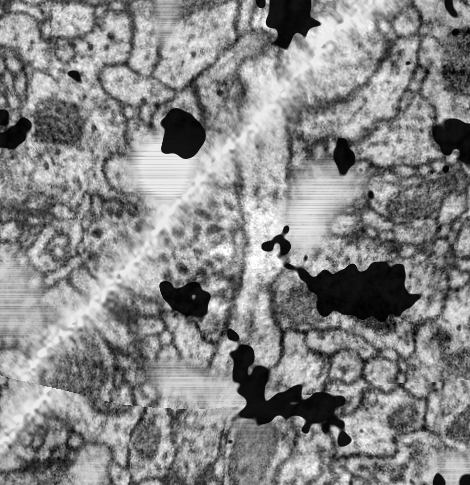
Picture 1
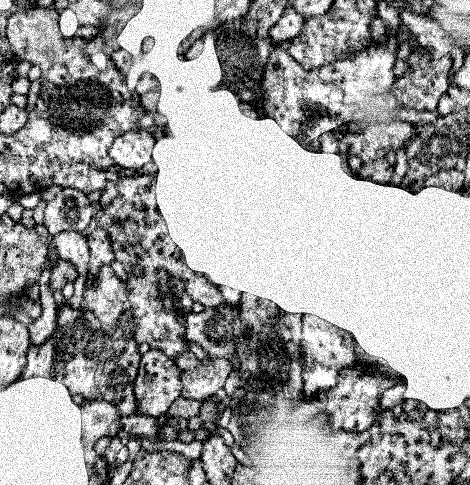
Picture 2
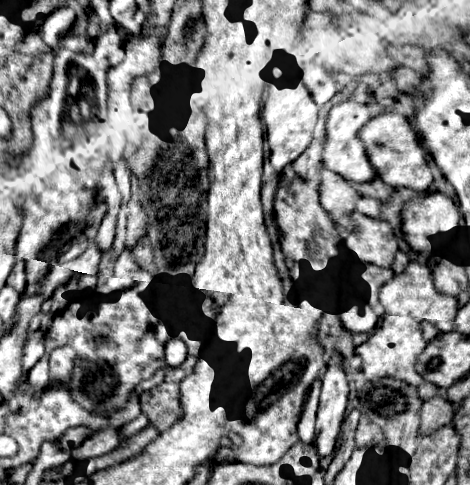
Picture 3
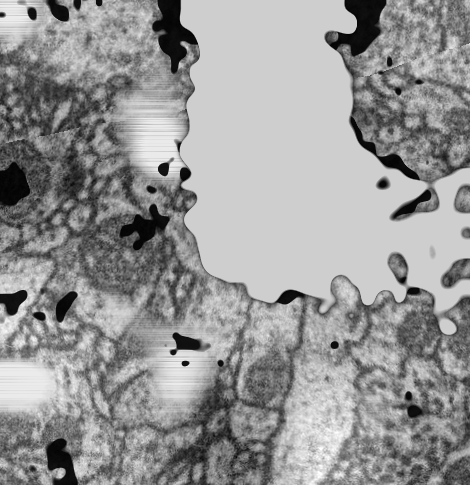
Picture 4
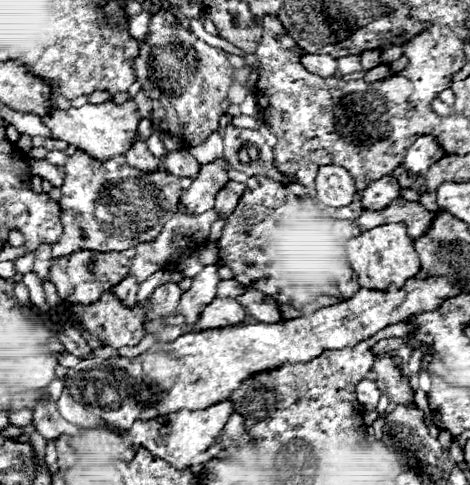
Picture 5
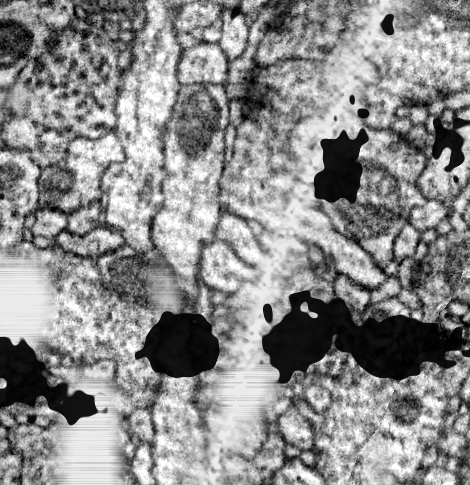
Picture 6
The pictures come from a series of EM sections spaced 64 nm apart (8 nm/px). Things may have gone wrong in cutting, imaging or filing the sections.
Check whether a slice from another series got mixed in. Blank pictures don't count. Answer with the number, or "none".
3

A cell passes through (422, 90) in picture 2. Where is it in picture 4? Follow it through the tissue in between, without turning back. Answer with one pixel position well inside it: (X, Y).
(383, 45)

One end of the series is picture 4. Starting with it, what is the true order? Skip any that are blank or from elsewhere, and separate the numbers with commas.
4, 6, 1, 5, 2

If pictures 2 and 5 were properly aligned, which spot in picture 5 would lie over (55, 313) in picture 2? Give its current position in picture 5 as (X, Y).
(159, 176)

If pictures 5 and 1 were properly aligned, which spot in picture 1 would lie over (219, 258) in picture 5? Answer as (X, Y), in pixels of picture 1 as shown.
(154, 301)

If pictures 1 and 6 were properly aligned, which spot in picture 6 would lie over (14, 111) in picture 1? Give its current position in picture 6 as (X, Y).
(443, 421)

